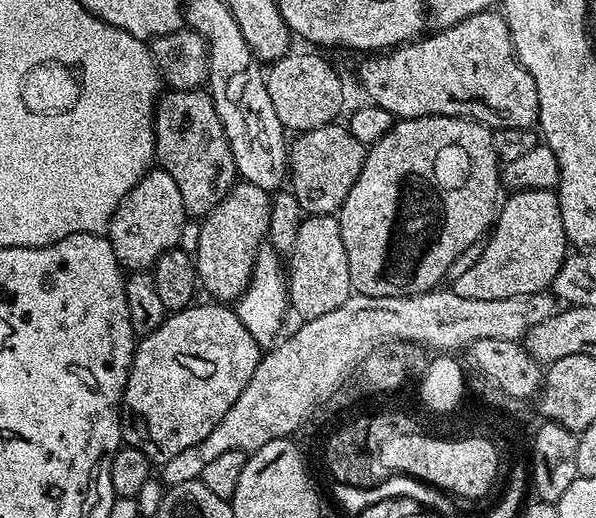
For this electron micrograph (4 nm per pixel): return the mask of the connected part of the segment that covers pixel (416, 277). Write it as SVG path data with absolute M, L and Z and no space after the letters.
M427 114L424 118L405 118L396 121L391 130L385 132L385 136L381 136L381 140L373 143L367 151L361 176L353 184L353 188L349 188L349 196L345 196L337 212L341 240L345 240L345 256L349 260L349 280L355 294L374 298L414 298L427 293L428 290L436 289L446 279L449 264L453 264L453 260L457 260L457 256L461 256L461 252L465 252L469 244L480 241L492 229L497 217L497 203L500 201L501 163L495 154L491 136L492 131L488 127L482 126L480 122L475 122L471 118L450 118Z

